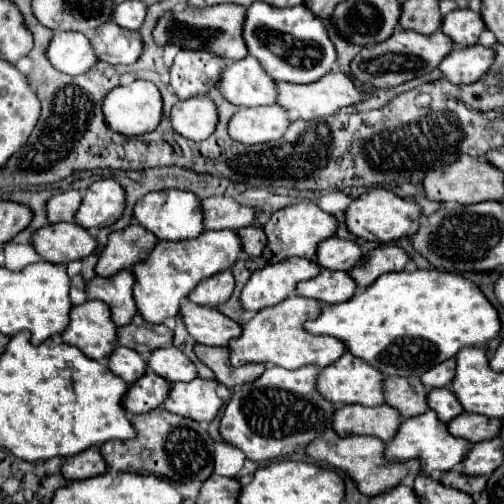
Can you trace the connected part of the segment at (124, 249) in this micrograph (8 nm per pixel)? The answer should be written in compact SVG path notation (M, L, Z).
M137 223L121 231L113 231L99 255L95 273L99 277L111 277L123 269L129 269L133 263L145 259L155 247L155 243L155 235L147 233L147 229L139 227Z

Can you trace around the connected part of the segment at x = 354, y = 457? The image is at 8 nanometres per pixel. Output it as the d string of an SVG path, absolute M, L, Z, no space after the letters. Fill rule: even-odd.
M327 429L319 439L313 439L313 443L305 447L305 453L309 457L325 461L335 469L341 469L345 475L349 475L357 483L357 489L369 497L399 485L399 481L409 473L413 475L419 473L419 461L387 463L383 457L383 451L385 451L385 443L377 437L339 437L333 429Z

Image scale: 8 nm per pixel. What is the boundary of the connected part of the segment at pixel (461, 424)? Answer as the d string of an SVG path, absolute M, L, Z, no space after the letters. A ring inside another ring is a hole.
M461 413L447 423L447 429L453 437L465 439L469 443L487 441L491 437L497 437L499 427L501 427L499 419L487 419L487 417L475 415L475 413Z

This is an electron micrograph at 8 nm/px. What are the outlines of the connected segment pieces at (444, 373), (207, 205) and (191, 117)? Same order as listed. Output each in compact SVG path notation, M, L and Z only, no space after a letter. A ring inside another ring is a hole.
M447 359L447 361L439 363L437 367L433 367L431 371L423 373L423 375L421 375L421 383L423 383L427 389L447 387L453 377L455 377L455 359Z
M207 197L201 201L203 207L203 227L231 227L233 231L241 227L249 227L255 219L255 211L251 207L239 205L229 197Z
M207 95L193 97L187 101L179 101L173 107L171 121L179 135L193 141L203 141L215 131L219 123L219 111Z

